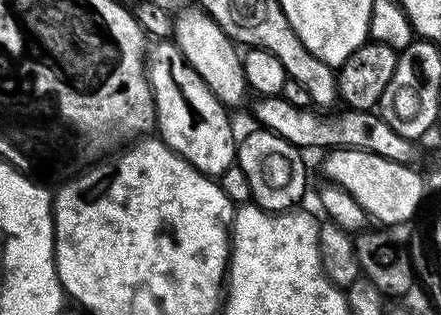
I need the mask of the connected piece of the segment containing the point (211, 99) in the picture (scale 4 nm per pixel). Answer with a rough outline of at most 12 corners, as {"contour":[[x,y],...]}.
{"contour":[[173,42],[147,56],[160,140],[204,176],[234,167],[226,105]]}

